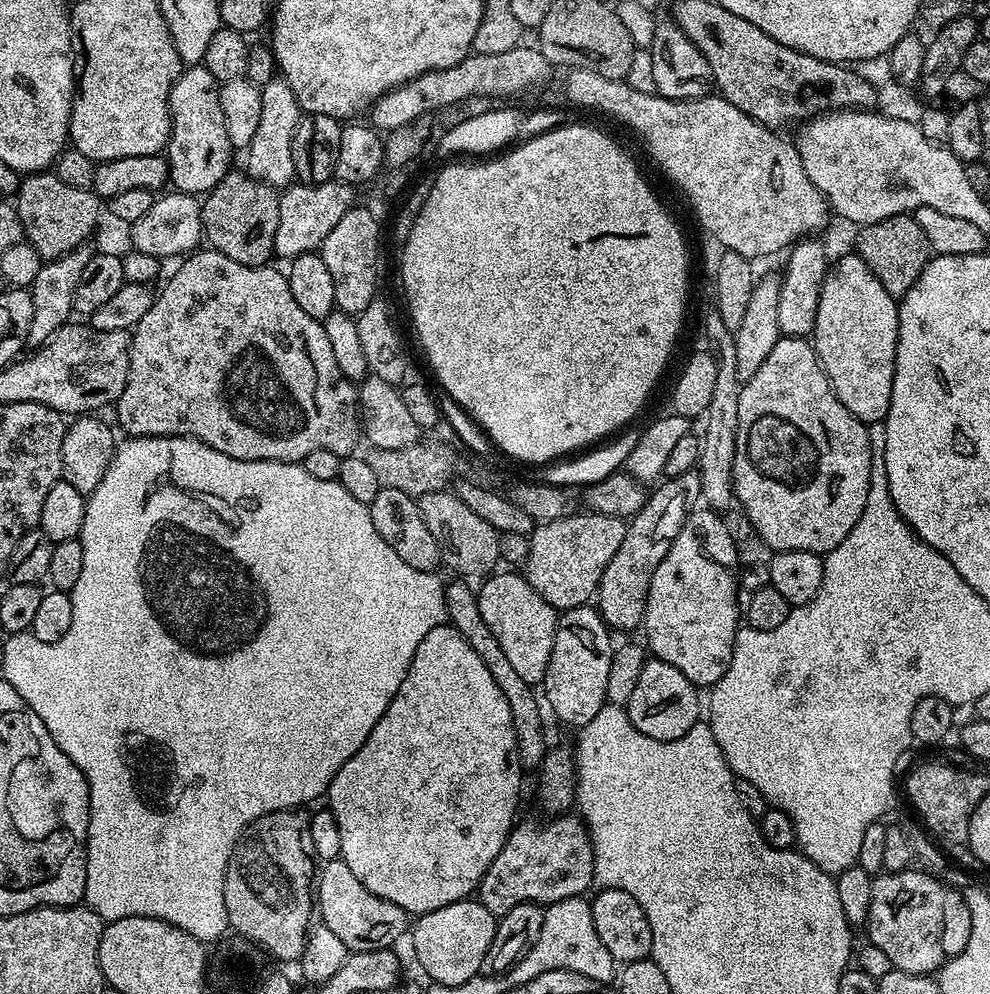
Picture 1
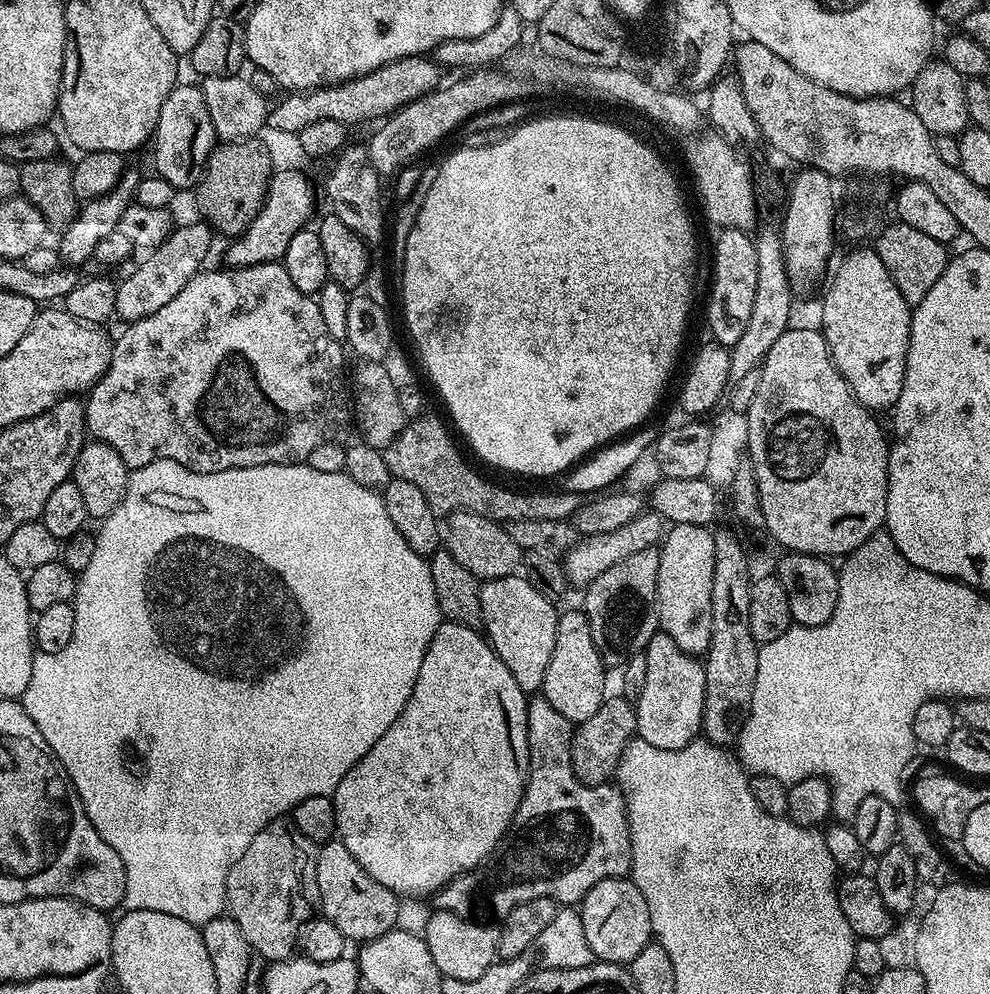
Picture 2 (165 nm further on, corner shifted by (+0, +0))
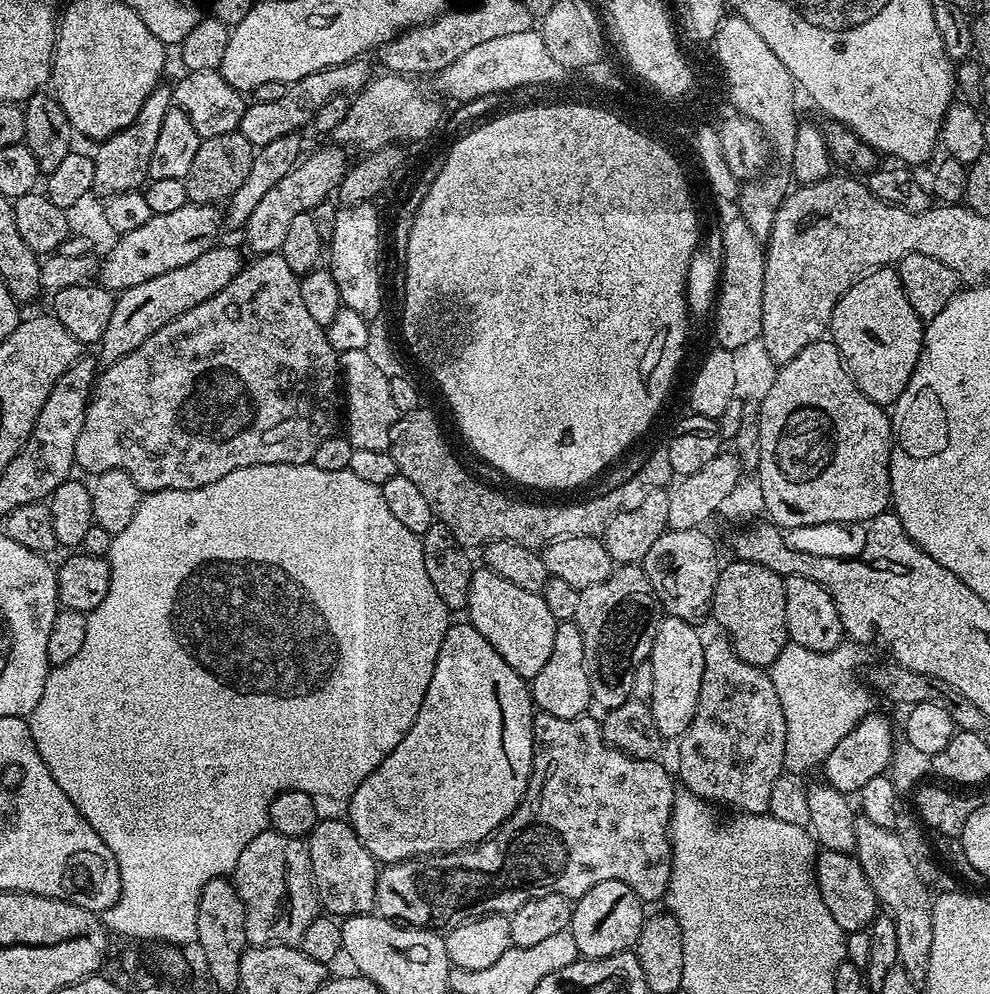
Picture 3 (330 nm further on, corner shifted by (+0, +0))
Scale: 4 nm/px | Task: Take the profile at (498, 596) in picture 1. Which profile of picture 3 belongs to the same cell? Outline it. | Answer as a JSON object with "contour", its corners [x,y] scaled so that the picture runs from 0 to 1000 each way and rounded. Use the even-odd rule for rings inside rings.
{"contour":[[[492,569],[482,570],[475,581],[475,598],[471,613],[472,627],[481,632],[483,638],[487,638],[487,642],[491,642],[491,646],[495,646],[499,654],[503,654],[503,658],[507,658],[511,670],[518,672],[530,686],[538,684],[543,674],[552,670],[556,662],[556,654],[560,654],[560,634],[564,627],[564,620],[558,617],[557,610],[548,604],[549,602],[544,596],[527,594],[527,590],[519,590],[519,586],[511,586],[511,581],[507,581]]]}

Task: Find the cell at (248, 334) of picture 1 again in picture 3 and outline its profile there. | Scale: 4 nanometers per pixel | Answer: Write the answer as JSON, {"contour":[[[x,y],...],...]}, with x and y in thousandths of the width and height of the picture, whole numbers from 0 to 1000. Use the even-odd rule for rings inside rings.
{"contour":[[[282,253],[273,254],[271,257],[260,257],[256,262],[256,266],[247,265],[245,269],[243,269],[240,277],[232,284],[232,288],[220,292],[220,296],[216,296],[216,300],[208,300],[208,304],[200,304],[200,308],[188,312],[188,316],[184,316],[180,320],[168,324],[168,328],[164,328],[164,332],[152,336],[152,340],[147,340],[147,344],[143,344],[143,348],[131,352],[131,356],[119,360],[119,364],[108,367],[108,369],[98,377],[93,392],[93,400],[89,404],[89,411],[87,412],[85,424],[83,425],[83,437],[79,437],[79,445],[75,449],[75,457],[77,458],[76,470],[78,472],[86,471],[90,477],[96,477],[98,475],[106,475],[112,471],[118,471],[127,477],[131,477],[131,481],[135,481],[135,485],[141,491],[142,496],[145,497],[151,495],[163,495],[164,493],[188,493],[189,491],[203,491],[209,487],[215,487],[216,485],[220,485],[220,481],[228,481],[228,477],[232,477],[236,473],[247,471],[248,469],[261,469],[262,467],[310,467],[314,464],[317,453],[321,453],[321,445],[329,445],[329,441],[333,441],[337,438],[340,434],[339,426],[342,428],[345,423],[344,407],[342,405],[339,407],[341,356],[333,348],[328,327],[317,324],[317,319],[309,313],[309,308],[305,304],[303,278],[293,272],[293,267],[289,264],[289,260],[285,260]]]}

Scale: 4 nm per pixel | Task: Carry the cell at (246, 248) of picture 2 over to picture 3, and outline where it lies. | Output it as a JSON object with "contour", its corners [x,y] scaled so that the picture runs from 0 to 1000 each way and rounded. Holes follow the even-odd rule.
{"contour":[[[216,247],[208,252],[208,256],[200,256],[196,264],[188,264],[188,268],[180,268],[180,272],[168,272],[168,276],[160,276],[160,280],[152,280],[152,284],[131,288],[126,294],[120,295],[115,316],[111,316],[111,325],[107,327],[107,336],[103,336],[99,347],[100,365],[108,368],[119,364],[119,360],[143,348],[152,336],[164,332],[168,324],[188,316],[188,312],[200,308],[200,304],[208,304],[208,300],[216,300],[220,292],[232,288],[242,274],[244,261],[240,251],[222,248]]]}

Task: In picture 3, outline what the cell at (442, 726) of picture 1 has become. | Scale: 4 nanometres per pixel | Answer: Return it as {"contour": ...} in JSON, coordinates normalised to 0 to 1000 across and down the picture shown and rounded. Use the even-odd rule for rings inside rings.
{"contour":[[[472,626],[458,627],[446,642],[438,678],[426,710],[406,746],[358,795],[351,806],[349,824],[358,839],[385,870],[445,857],[466,857],[493,844],[510,829],[527,807],[537,778],[537,722],[534,689],[511,670],[507,658]]]}

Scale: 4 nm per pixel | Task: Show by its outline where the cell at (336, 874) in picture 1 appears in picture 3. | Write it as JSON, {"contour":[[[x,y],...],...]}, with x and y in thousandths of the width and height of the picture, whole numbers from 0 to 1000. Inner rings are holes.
{"contour":[[[320,824],[309,842],[309,848],[322,912],[336,924],[375,919],[380,911],[382,866],[374,859],[374,855],[370,855],[370,851],[366,851],[351,824]]]}

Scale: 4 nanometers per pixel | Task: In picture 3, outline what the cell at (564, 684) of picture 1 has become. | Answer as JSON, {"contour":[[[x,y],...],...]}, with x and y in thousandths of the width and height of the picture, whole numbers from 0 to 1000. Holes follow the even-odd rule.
{"contour":[[[567,623],[560,634],[560,654],[547,674],[535,685],[538,709],[560,722],[584,722],[599,711],[596,698],[596,682],[590,669],[588,634],[584,634],[581,623]]]}

